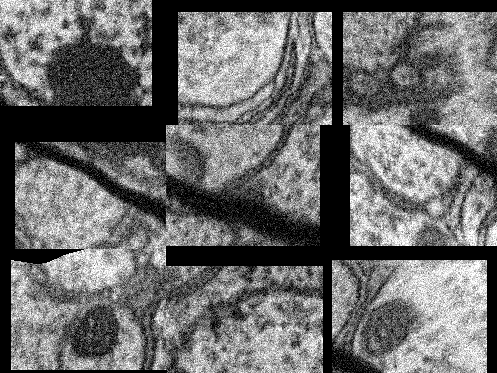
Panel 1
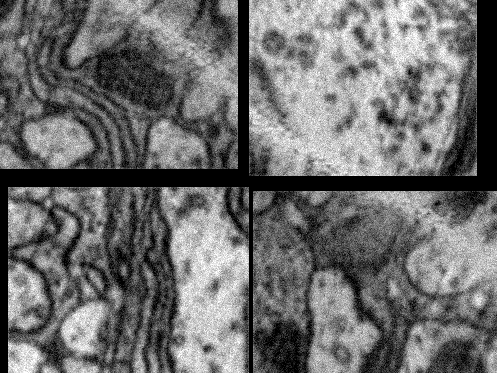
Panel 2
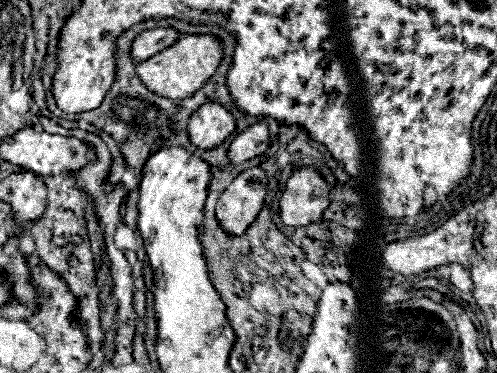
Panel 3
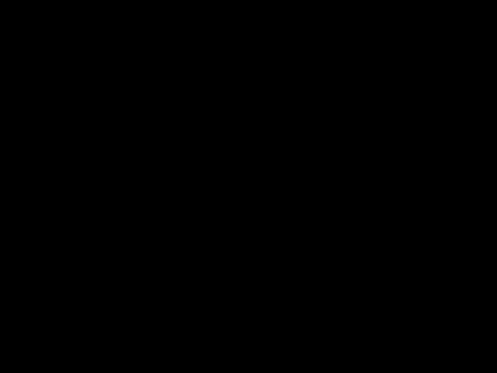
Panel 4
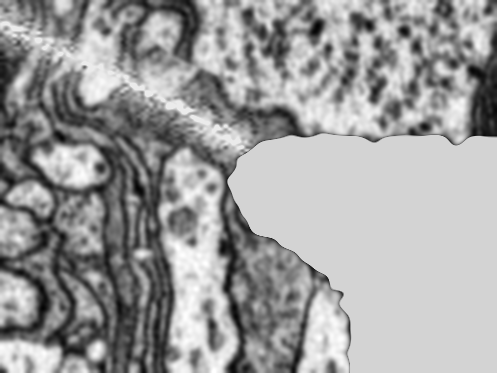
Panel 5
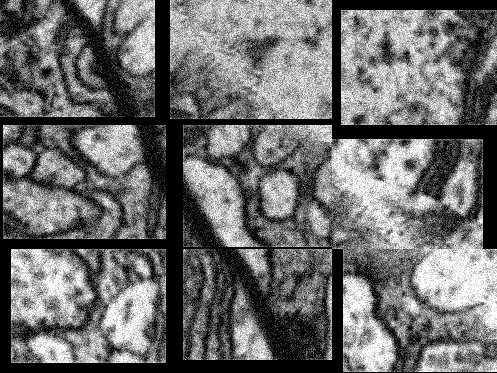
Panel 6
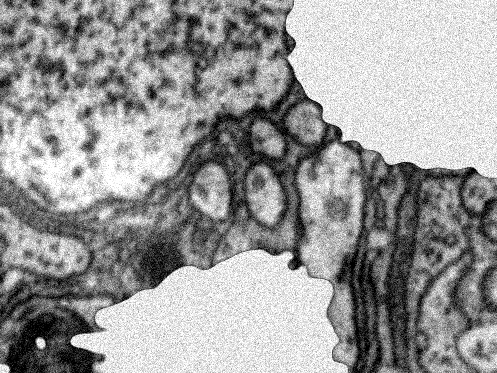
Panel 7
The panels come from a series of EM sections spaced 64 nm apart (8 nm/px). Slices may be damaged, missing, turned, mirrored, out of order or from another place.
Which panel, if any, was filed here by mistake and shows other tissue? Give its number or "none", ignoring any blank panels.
1

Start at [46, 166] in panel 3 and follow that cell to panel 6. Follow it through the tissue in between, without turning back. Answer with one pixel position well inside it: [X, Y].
[115, 146]

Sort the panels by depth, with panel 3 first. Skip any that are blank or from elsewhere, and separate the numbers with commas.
3, 7, 5, 2, 6

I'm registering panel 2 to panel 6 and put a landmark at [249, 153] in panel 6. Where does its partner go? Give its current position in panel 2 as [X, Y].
[224, 113]

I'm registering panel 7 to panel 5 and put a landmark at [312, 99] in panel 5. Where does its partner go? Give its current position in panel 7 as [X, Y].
[163, 112]

